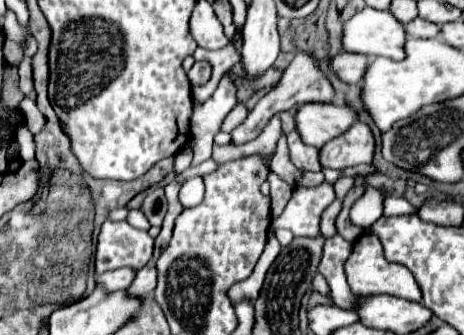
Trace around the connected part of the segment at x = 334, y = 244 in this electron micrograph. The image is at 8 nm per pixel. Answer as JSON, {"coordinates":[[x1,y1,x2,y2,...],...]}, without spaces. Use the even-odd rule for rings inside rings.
{"coordinates":[[334,235,325,240,320,267,318,267,318,271,329,285,334,304,346,310,352,310,355,301,344,271,344,263,350,257,350,251,352,251,352,243,348,243,340,235],[352,300,353,303,349,303]]}

